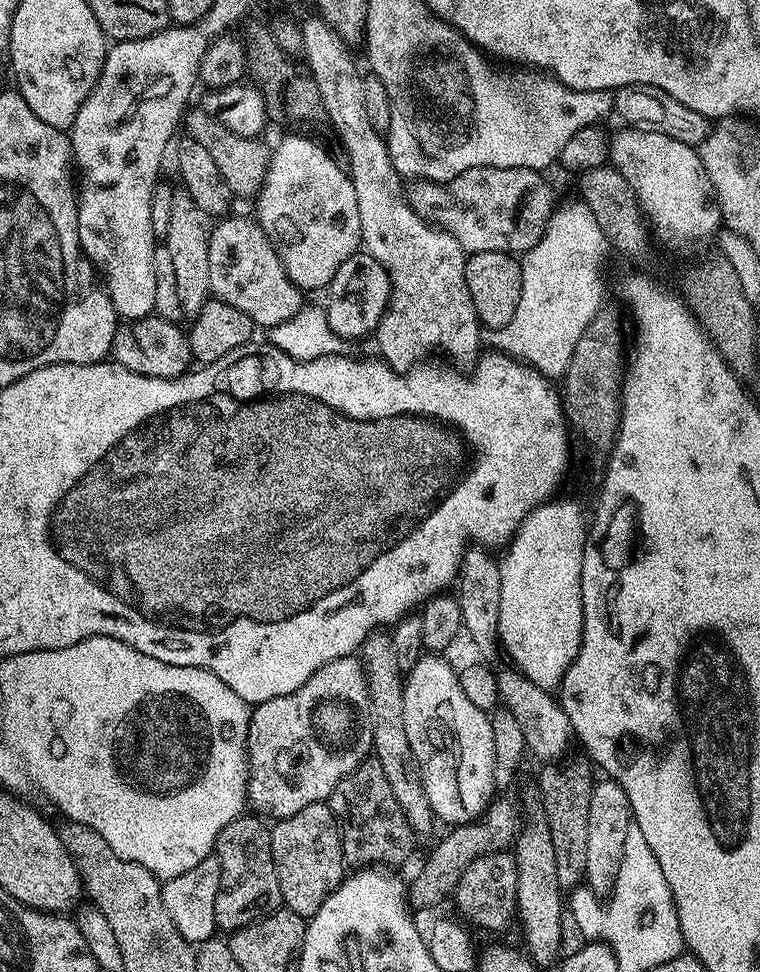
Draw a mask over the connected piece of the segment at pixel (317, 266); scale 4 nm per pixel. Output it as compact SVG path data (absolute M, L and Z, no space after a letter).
M284 136L276 149L271 149L264 183L254 202L260 229L268 236L286 274L301 290L327 289L338 266L361 251L358 194L354 194L352 177L308 136Z

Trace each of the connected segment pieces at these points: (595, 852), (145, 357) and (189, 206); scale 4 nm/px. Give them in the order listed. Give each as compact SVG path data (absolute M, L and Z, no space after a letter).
M597 779L592 785L590 794L590 814L586 834L586 870L584 871L584 880L593 892L608 894L615 888L618 882L618 870L622 870L626 834L633 824L626 790L622 790L617 780Z
M155 314L144 316L141 320L121 323L116 329L116 337L112 339L111 355L119 367L134 374L167 380L185 375L189 371L188 364L193 363L185 329L179 323L163 320Z
M176 190L172 193L170 202L170 222L166 226L166 234L162 244L170 250L175 269L175 286L181 302L181 310L185 317L191 318L202 310L212 287L210 286L210 218L202 210L196 208L194 198L186 190Z

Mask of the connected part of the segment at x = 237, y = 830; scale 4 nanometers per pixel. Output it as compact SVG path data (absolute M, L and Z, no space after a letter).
M241 814L230 821L218 834L214 845L214 854L220 867L218 898L214 898L214 918L217 929L224 934L250 926L271 912L279 912L282 907L269 825L259 815L248 815Z

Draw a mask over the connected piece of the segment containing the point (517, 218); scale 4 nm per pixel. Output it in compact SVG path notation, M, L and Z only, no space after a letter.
M468 168L453 180L437 182L427 178L415 181L412 189L407 189L408 205L429 224L448 232L464 247L465 253L473 252L528 252L542 238L546 226L554 219L552 207L556 204L556 192L548 185L544 176L539 176L536 168Z

